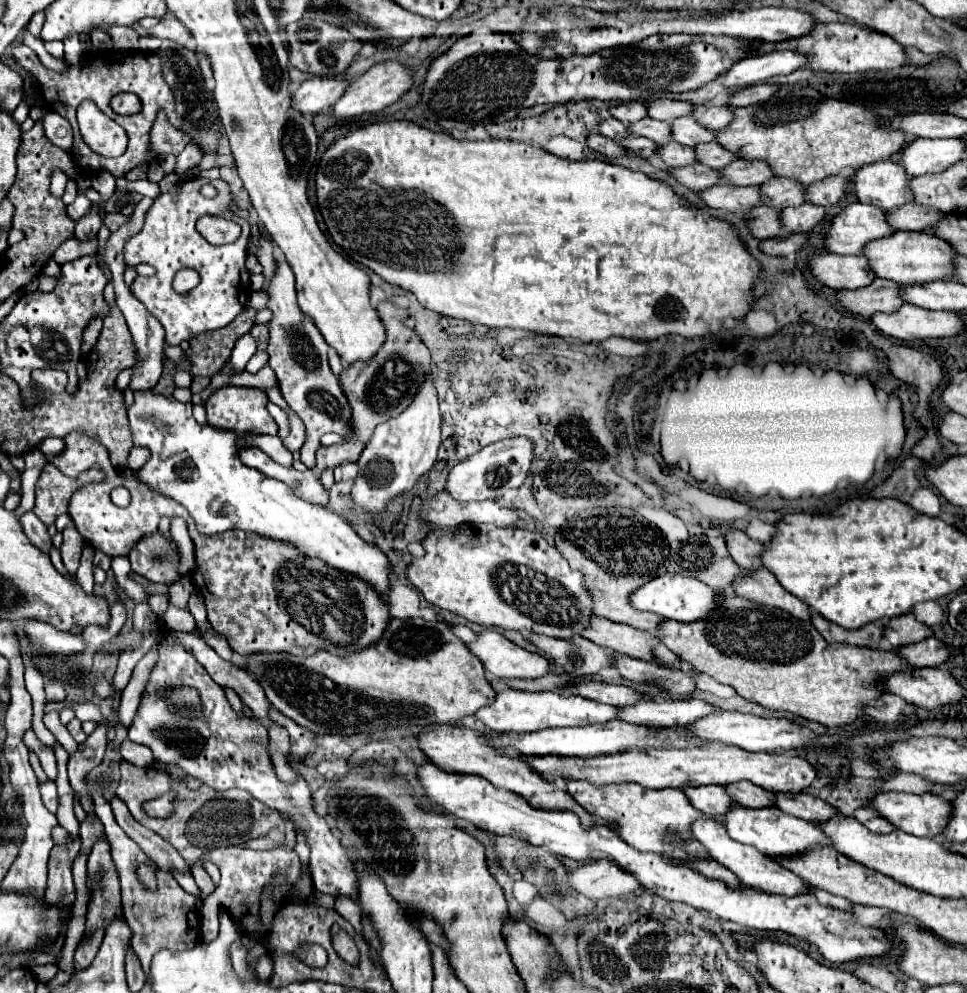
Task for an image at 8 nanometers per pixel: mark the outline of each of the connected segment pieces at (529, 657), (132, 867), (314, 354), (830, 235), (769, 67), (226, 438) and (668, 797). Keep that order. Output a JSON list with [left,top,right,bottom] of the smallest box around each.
[[467,630,549,678],[91,790,199,976],[247,238,349,470],[825,204,895,254],[717,50,807,88],[129,390,391,596],[565,780,741,884]]

